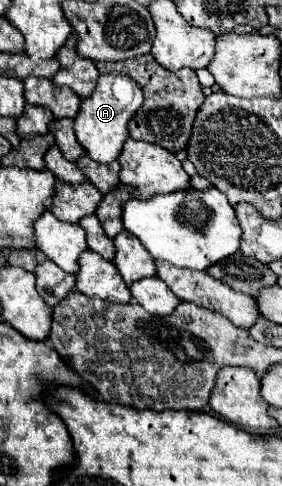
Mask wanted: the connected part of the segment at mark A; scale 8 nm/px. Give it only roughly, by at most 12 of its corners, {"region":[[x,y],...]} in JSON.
{"region":[[100,74],[74,118],[86,154],[108,164],[122,152],[142,106],[126,74]]}

